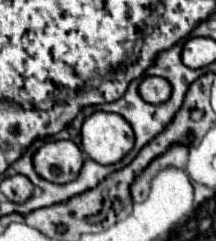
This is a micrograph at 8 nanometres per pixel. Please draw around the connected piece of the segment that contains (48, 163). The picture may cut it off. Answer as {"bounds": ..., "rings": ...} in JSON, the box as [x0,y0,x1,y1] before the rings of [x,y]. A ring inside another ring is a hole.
{"bounds":[33,141,83,183],"rings":[[[49,141],[33,155],[35,171],[53,183],[69,183],[83,165],[83,151],[73,141]]]}

